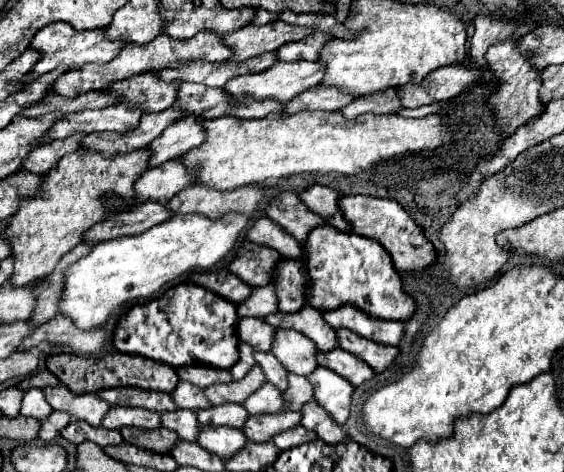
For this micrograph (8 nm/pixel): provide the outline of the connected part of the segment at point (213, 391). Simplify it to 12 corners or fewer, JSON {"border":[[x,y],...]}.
{"border":[[261,367],[243,379],[203,389],[213,405],[243,403],[267,379]]}

